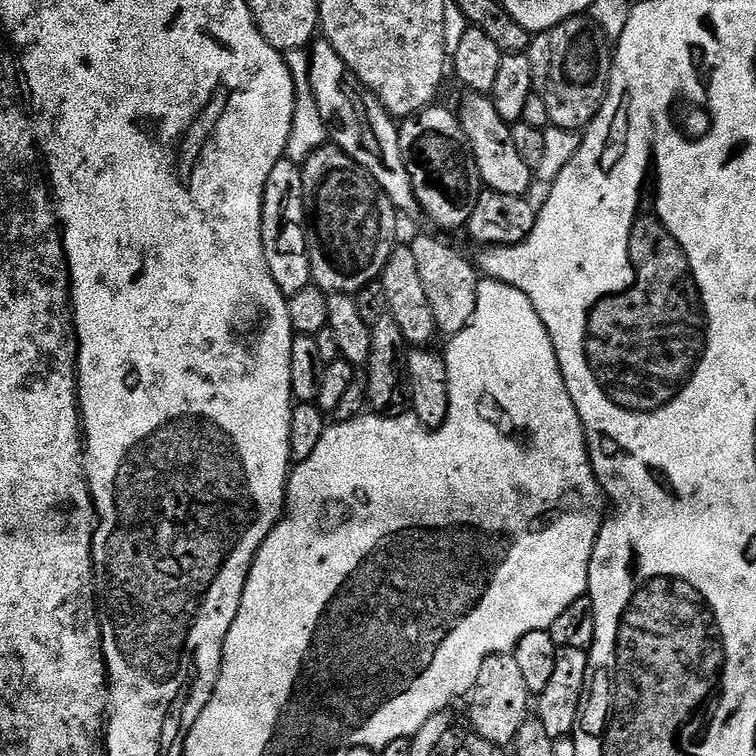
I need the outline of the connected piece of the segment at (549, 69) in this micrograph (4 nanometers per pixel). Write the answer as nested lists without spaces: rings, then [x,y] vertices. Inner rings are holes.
[[[591,15],[572,16],[550,30],[535,33],[531,37],[526,55],[530,58],[530,70],[534,70],[535,95],[540,96],[542,102],[546,102],[546,111],[550,113],[549,125],[571,132],[580,132],[587,128],[606,98],[608,83],[612,77],[614,48],[607,34],[596,24]]]

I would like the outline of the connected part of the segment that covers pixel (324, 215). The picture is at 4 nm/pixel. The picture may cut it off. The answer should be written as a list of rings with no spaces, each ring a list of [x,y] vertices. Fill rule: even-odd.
[[[331,142],[314,150],[302,171],[312,283],[329,294],[355,294],[366,282],[378,280],[384,273],[392,249],[398,244],[398,210],[376,179]]]

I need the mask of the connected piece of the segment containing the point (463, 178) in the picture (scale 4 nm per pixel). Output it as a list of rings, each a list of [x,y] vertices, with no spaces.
[[[429,106],[399,125],[400,149],[416,204],[440,228],[463,229],[478,202],[482,185],[470,142],[460,125],[460,117],[448,108]]]

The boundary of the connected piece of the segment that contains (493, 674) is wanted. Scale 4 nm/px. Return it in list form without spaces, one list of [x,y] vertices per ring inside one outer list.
[[[493,652],[482,662],[478,678],[474,682],[468,700],[468,720],[472,723],[471,731],[501,746],[508,746],[515,741],[518,726],[529,719],[528,699],[530,693],[522,679],[522,670],[515,655],[506,652]]]

